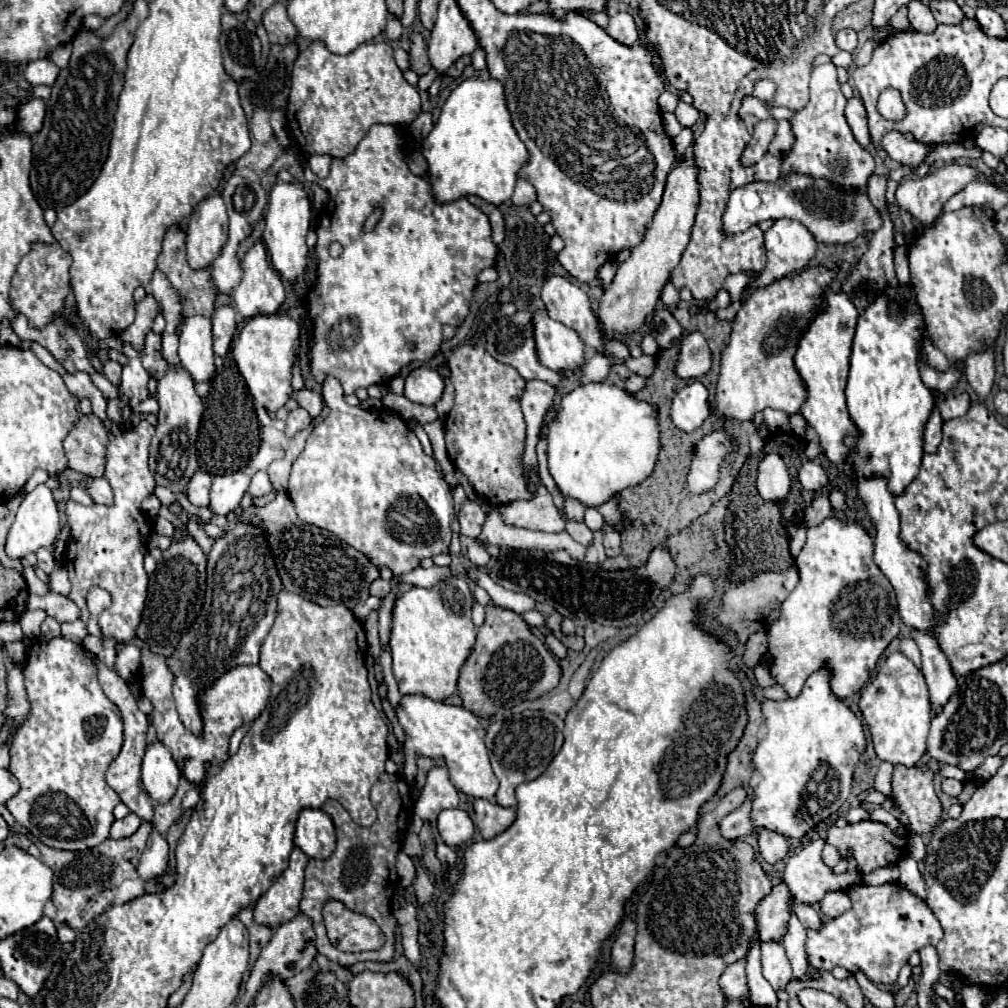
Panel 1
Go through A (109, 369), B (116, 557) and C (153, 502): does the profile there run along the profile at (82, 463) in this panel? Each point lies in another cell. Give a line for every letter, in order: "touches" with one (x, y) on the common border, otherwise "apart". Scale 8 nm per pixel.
A: apart
B: touches (105, 453)
C: apart

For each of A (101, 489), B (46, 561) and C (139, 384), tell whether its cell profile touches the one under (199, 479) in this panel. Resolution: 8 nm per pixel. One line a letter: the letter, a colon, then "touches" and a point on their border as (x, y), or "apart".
A: apart
B: apart
C: apart

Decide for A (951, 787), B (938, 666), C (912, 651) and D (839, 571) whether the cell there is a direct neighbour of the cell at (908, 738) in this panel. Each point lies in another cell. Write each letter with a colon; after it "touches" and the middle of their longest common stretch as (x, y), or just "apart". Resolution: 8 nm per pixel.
A: apart
B: touches (928, 693)
C: touches (910, 659)
D: touches (874, 672)

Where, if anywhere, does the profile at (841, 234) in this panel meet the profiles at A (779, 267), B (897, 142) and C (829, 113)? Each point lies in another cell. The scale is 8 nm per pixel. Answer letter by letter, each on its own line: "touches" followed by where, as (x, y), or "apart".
A: touches (801, 224)
B: apart
C: touches (826, 179)

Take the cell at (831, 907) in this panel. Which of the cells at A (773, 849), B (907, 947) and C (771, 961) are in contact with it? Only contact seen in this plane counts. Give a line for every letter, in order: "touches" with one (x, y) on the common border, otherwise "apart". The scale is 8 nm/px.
A: apart
B: touches (846, 910)
C: apart

